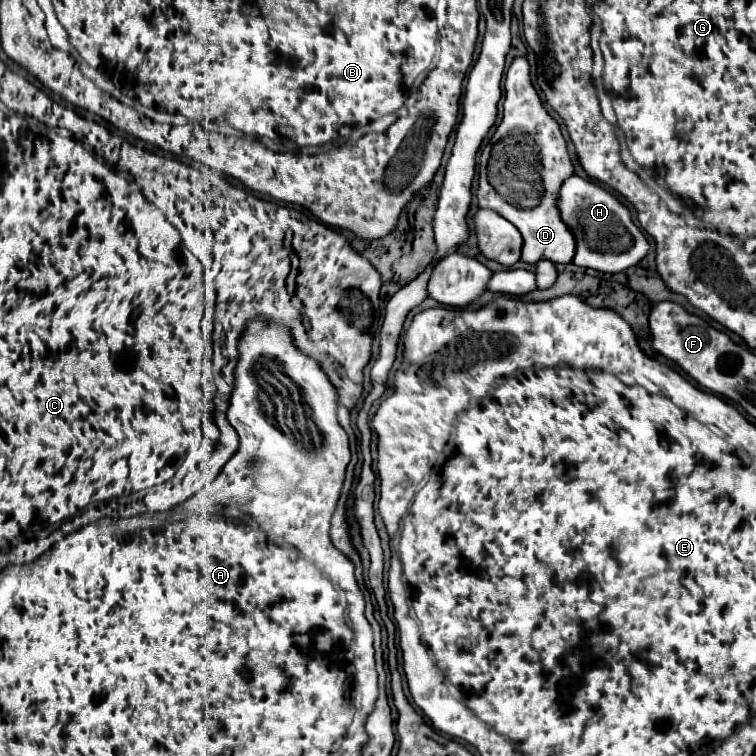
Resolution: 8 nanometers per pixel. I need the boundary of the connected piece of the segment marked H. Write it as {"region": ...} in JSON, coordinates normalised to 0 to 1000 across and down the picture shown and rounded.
{"region":[[[758,231],[745,242],[737,274],[763,316],[763,335],[758,343],[761,351],[795,361],[819,361],[843,351],[858,335],[858,319],[837,295],[832,274],[798,245]]]}

